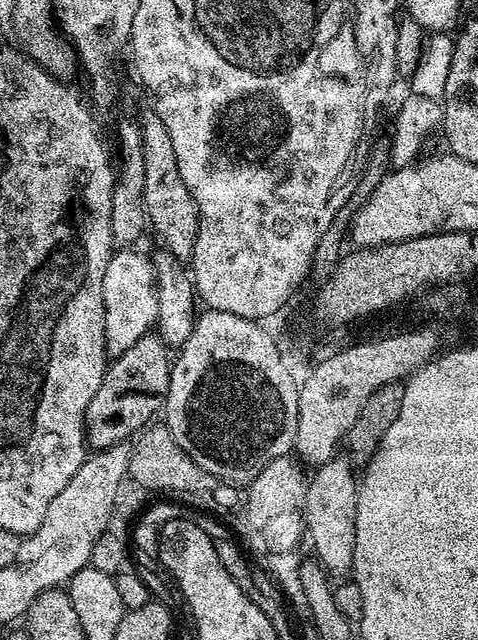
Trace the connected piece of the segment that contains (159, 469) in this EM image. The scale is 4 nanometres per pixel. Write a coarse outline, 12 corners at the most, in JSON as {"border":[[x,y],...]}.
{"border":[[167,424],[135,438],[127,476],[147,491],[197,493],[224,509],[235,484],[202,471]]}

